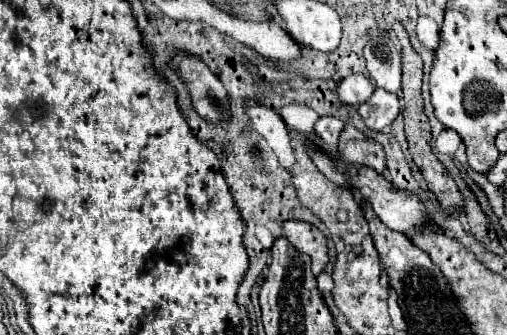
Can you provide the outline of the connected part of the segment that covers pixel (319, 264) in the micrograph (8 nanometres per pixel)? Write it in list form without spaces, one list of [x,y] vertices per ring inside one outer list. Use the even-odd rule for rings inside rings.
[[[288,220],[284,222],[284,234],[300,252],[306,252],[312,258],[312,272],[316,276],[326,270],[326,264],[330,260],[326,238],[314,224]]]

